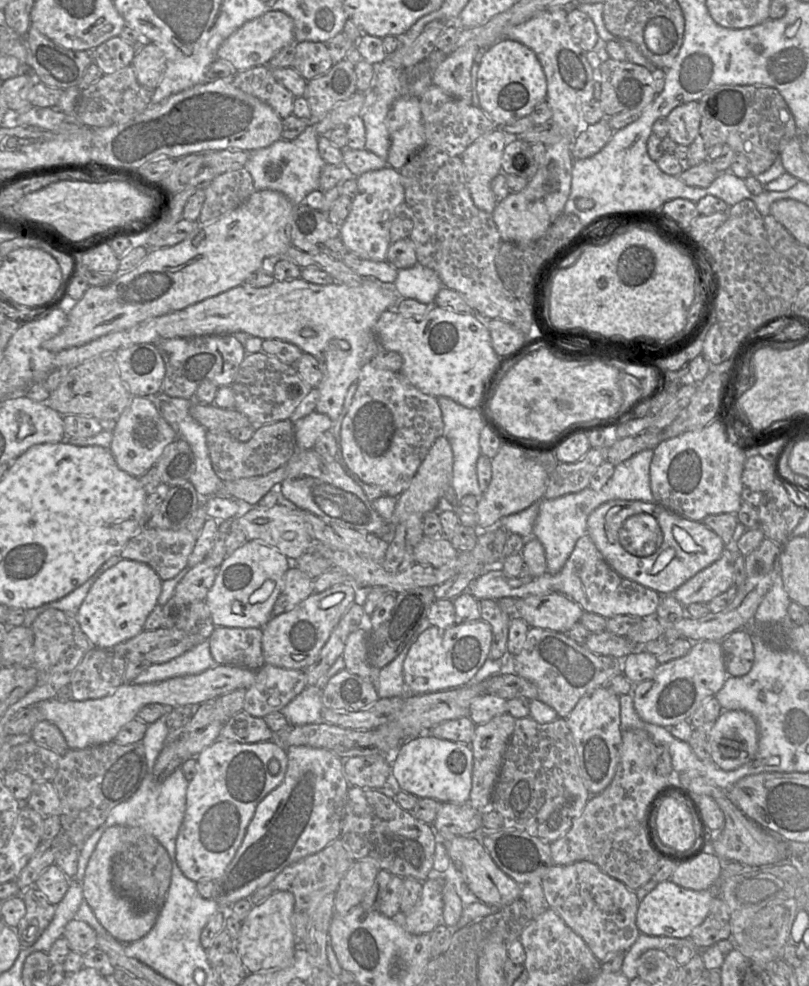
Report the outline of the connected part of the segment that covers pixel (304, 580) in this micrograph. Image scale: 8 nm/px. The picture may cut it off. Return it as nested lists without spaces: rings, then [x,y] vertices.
[[[297,567],[289,568],[284,575],[282,590],[274,604],[272,616],[290,611],[313,594],[313,582],[314,579]]]

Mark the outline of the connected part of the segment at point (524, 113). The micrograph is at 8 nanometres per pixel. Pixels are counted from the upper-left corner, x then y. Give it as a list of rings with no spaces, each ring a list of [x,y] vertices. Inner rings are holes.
[[[502,38],[484,50],[477,73],[476,91],[480,101],[480,108],[498,125],[513,123],[527,117],[534,108],[546,100],[546,76],[536,54],[524,44]]]

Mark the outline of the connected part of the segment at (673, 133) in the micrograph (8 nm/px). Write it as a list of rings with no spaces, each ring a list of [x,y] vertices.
[[[692,101],[674,108],[666,117],[668,136],[677,145],[690,146],[696,138],[701,116],[697,101]]]

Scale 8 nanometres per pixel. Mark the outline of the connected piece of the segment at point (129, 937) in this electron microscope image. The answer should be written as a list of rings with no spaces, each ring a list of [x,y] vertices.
[[[111,826],[99,839],[86,866],[82,881],[85,901],[91,907],[101,925],[119,942],[129,944],[144,937],[154,926],[160,907],[149,907],[144,913],[134,913],[127,901],[117,891],[112,880],[112,860],[123,843],[123,834],[127,827]]]

